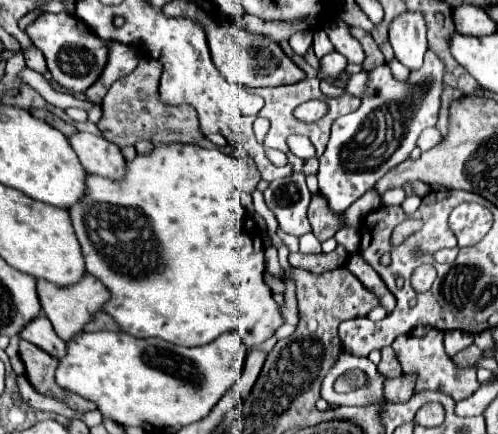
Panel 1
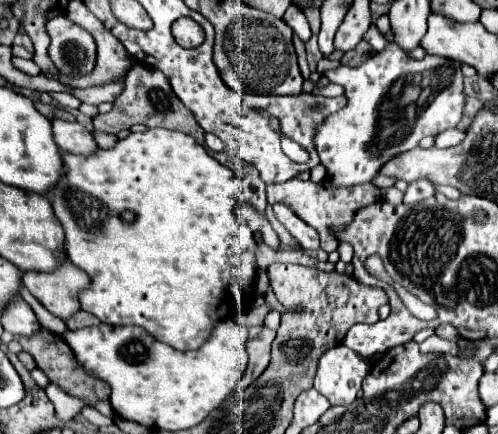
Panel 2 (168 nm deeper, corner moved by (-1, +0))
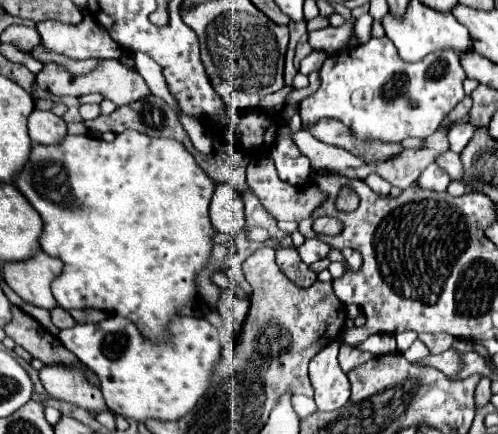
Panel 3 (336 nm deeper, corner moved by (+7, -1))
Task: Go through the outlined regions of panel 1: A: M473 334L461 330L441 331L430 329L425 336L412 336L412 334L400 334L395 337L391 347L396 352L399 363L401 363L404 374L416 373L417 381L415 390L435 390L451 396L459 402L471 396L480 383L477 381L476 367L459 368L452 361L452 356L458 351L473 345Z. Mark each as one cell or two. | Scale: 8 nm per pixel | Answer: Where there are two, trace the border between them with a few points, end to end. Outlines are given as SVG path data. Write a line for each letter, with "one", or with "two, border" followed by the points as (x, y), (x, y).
A: two, border (444, 331), (443, 347), (451, 357)

